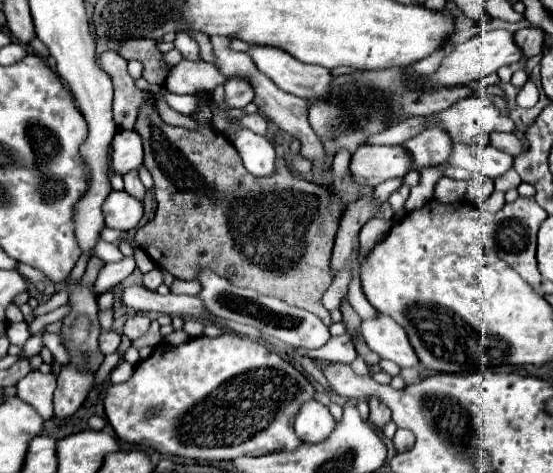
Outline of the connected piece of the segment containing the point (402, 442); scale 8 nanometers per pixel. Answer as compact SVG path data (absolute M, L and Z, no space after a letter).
M398 429L394 435L394 447L398 453L408 451L414 445L414 435L408 429Z

